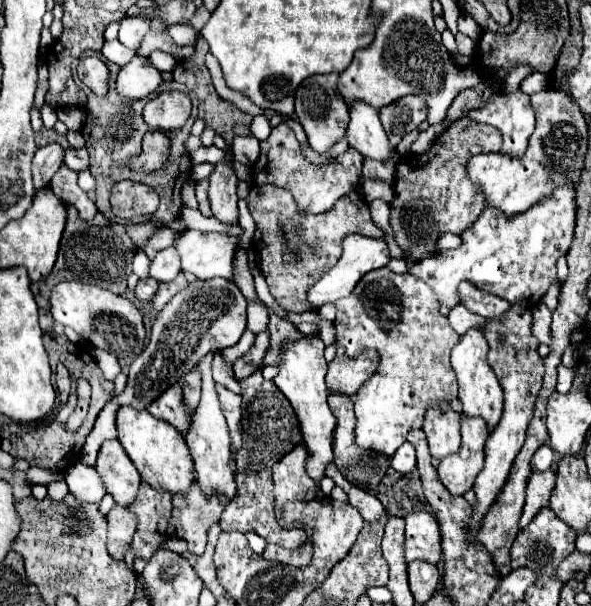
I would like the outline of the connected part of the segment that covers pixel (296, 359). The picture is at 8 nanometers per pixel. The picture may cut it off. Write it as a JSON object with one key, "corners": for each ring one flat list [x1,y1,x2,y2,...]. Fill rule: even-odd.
{"corners":[[304,337,300,341,290,341,286,343,286,349,282,353,282,363,280,363,280,373,274,377,276,387,286,395,290,401,296,419,300,421,300,431,304,437,304,445,308,451,306,459,306,473,320,483,322,477,326,477,326,467,334,461,332,455,332,437,336,429,336,417,328,409,326,397,328,389,324,385,326,377,326,359,324,359,324,343,318,337]]}

